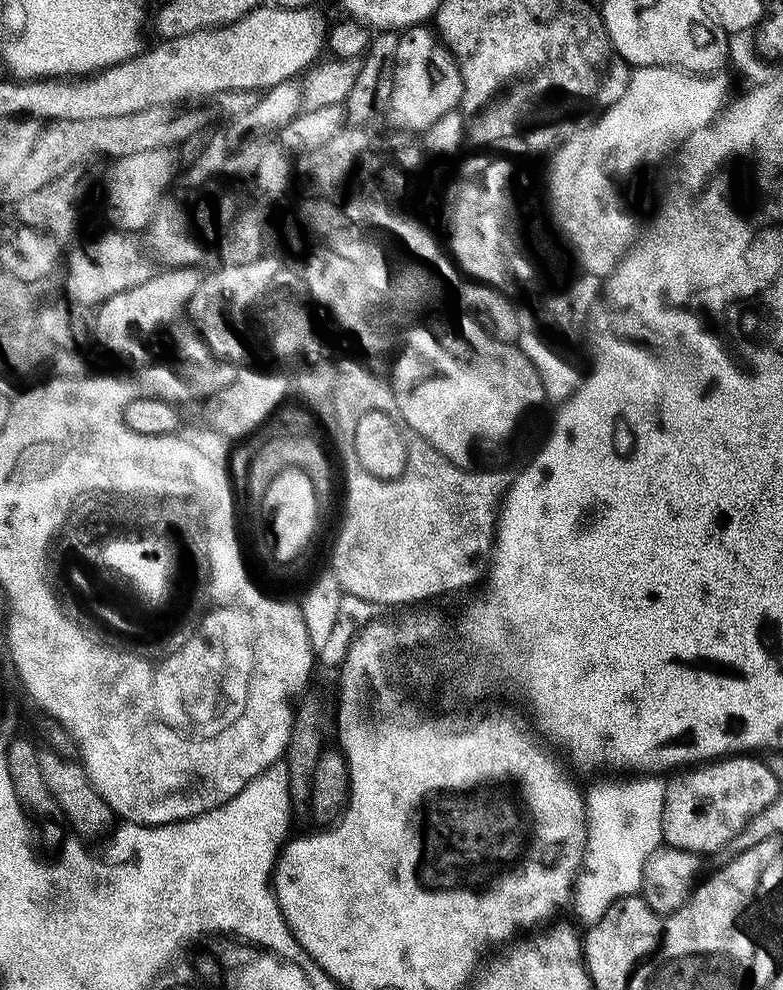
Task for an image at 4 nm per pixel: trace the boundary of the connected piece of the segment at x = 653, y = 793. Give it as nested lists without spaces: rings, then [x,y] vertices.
[[[620,778],[624,780],[608,780],[601,788],[596,788],[586,796],[586,819],[588,821],[588,840],[584,843],[584,867],[580,875],[576,879],[574,889],[574,904],[576,900],[576,916],[580,920],[585,920],[585,925],[591,926],[597,920],[602,918],[602,914],[606,914],[606,910],[611,904],[615,904],[617,900],[625,899],[633,894],[640,892],[640,883],[642,882],[642,874],[646,862],[652,856],[657,848],[661,847],[664,835],[662,834],[662,806],[664,805],[664,789],[663,783],[659,784],[656,778]]]

